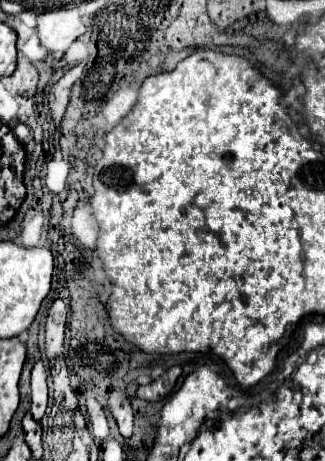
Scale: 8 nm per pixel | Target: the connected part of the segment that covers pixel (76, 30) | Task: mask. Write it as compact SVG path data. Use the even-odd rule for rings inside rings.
M77 8L53 10L37 16L37 34L41 46L45 46L51 54L65 54L71 42L75 42L85 32L81 16Z

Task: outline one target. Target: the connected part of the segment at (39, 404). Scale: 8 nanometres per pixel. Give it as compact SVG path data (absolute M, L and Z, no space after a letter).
M35 362L31 372L31 414L39 422L47 408L47 372L43 362Z

